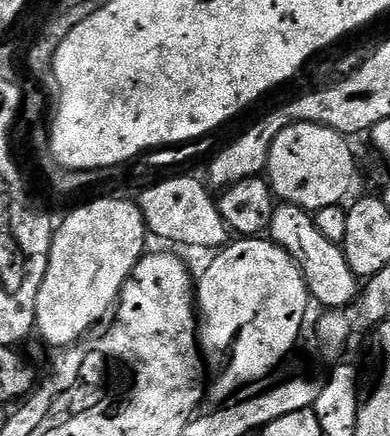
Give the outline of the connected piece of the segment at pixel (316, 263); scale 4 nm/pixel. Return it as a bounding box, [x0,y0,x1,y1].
[267,204,358,310]

